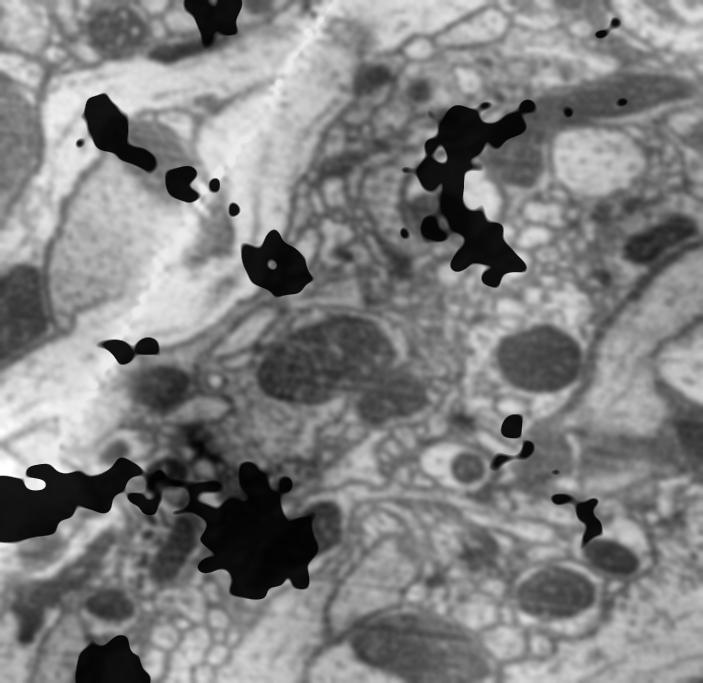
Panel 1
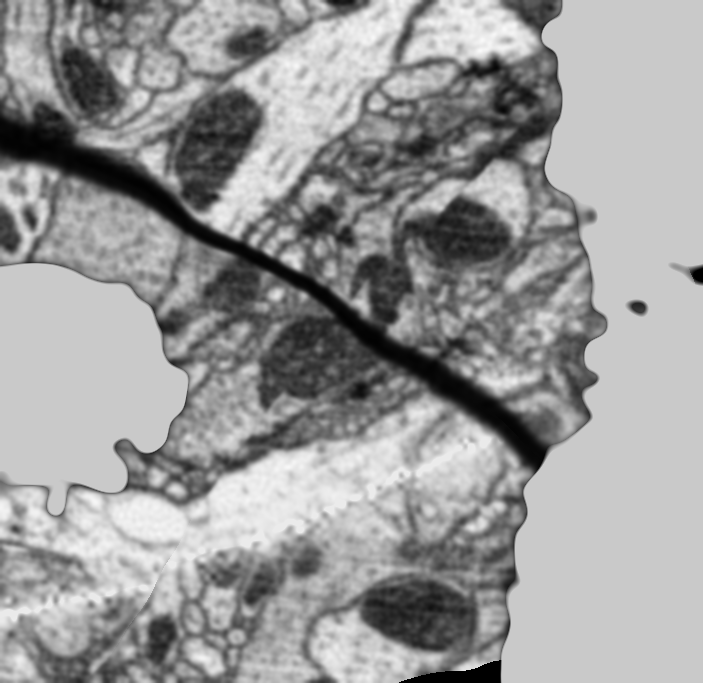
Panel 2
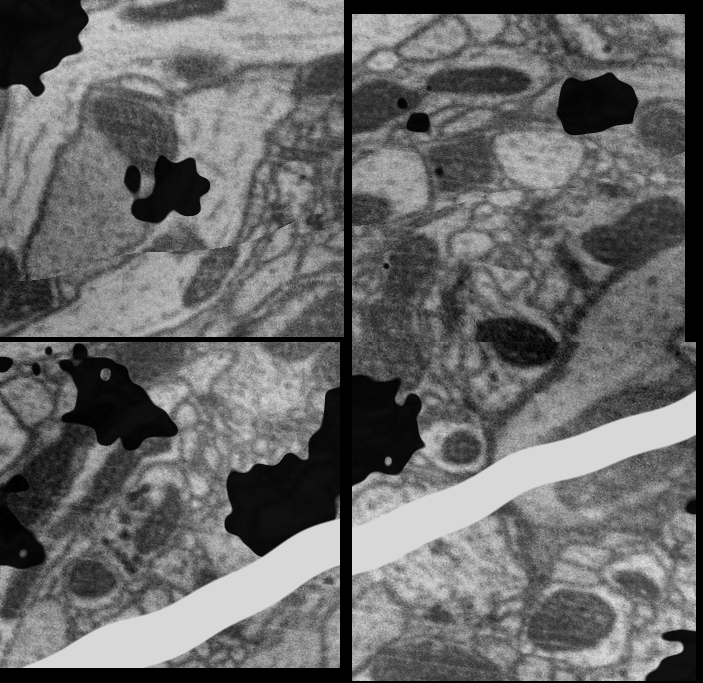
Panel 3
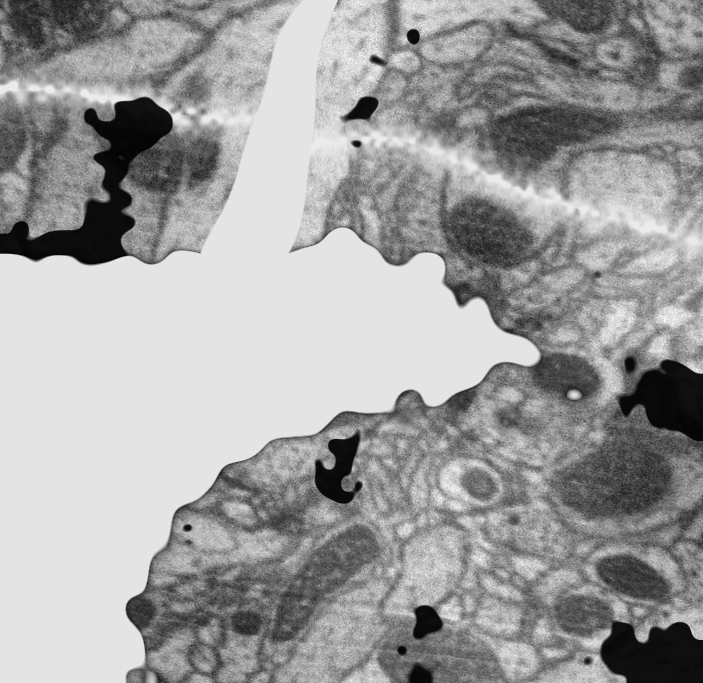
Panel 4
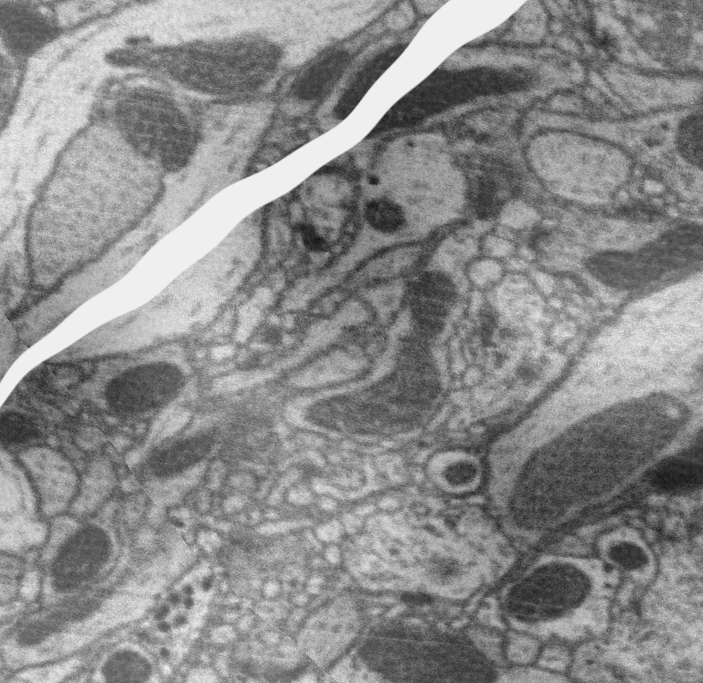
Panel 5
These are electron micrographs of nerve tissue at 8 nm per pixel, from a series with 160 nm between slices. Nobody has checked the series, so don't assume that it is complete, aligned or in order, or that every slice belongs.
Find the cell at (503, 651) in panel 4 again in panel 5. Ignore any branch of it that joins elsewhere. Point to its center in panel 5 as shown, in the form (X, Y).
(519, 649)

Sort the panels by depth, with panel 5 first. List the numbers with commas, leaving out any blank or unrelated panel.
5, 3, 1, 4, 2

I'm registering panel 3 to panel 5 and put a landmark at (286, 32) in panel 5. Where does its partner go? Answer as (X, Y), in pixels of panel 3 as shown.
(274, 37)

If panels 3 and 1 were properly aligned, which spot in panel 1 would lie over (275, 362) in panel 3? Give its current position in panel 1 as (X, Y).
(287, 397)

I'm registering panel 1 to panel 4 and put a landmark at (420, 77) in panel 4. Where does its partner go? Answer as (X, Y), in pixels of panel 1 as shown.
(430, 70)

